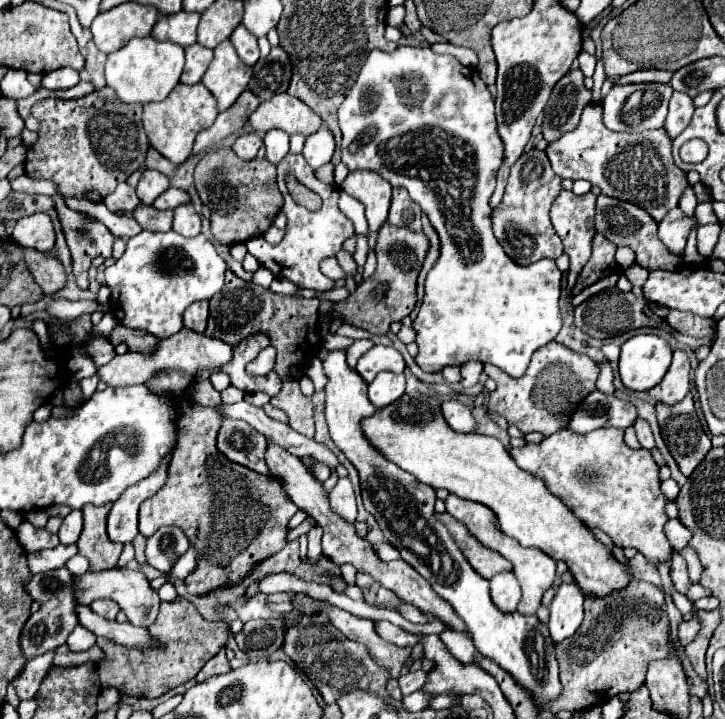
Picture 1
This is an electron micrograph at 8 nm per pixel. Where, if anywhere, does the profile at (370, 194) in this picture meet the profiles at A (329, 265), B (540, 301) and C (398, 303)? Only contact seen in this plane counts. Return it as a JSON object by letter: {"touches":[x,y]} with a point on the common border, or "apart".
{"A":"apart","B":{"touches":[375,173]},"C":{"touches":[379,230]}}

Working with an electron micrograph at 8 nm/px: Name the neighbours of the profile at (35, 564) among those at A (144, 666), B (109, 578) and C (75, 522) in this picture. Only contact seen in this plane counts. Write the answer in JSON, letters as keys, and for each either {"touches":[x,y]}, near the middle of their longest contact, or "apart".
{"A":"apart","B":"apart","C":{"touches":[68,544]}}

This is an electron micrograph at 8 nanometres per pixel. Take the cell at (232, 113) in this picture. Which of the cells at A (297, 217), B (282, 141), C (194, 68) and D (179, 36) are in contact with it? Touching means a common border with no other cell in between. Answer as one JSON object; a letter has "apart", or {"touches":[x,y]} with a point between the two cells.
{"A":"apart","B":"apart","C":"apart","D":"apart"}

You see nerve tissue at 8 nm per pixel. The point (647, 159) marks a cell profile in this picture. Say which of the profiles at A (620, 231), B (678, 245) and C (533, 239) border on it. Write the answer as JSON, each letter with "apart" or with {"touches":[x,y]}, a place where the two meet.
{"A":{"touches":[632,203]},"B":{"touches":[667,212]},"C":{"touches":[551,166]}}

